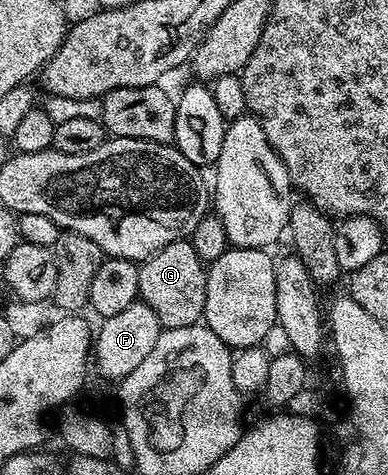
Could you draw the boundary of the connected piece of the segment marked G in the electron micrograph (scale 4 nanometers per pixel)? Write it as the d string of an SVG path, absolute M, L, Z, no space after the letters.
M188 240L168 244L139 265L139 299L156 312L160 324L167 330L199 325L206 312L207 269L207 263L200 260L196 248Z

